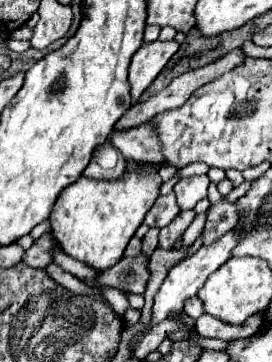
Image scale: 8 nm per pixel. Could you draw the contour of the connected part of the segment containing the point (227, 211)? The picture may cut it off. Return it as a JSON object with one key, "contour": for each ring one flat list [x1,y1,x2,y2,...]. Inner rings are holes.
{"contour":[[214,182,208,188,208,200,210,200,210,210,204,228,204,246,216,242,220,236,224,236,224,232,232,230,240,218,236,202,226,202]]}

